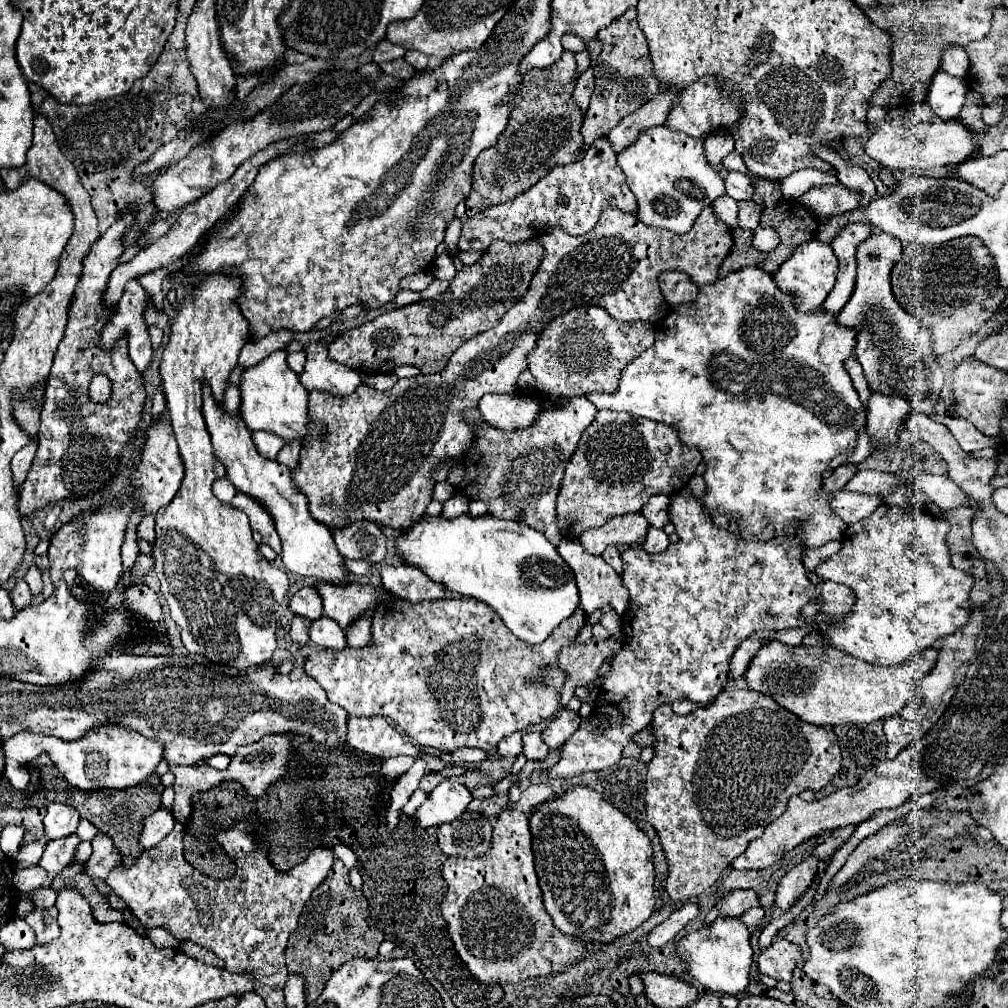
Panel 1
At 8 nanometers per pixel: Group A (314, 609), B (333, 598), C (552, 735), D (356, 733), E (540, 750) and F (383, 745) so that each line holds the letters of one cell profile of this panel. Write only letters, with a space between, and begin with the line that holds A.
A
B
C
D F
E

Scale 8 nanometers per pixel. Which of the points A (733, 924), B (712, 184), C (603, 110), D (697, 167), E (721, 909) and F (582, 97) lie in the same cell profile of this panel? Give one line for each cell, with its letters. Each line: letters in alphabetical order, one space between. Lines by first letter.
A
B D
C
E
F

